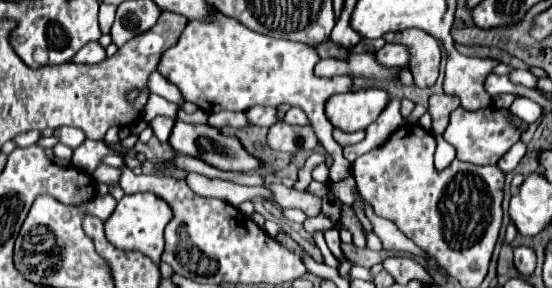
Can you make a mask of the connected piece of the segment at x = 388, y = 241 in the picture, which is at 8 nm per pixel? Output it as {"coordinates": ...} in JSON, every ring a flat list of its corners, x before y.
{"coordinates":[[360,197,360,200,363,202,365,214,373,226,373,232,379,236,381,244,385,250,395,250,395,252,409,252,409,254,417,254,417,256,423,256,427,260,431,260,421,248,417,248,391,220,385,220,385,218,379,218,371,206,367,204,367,201]]}

